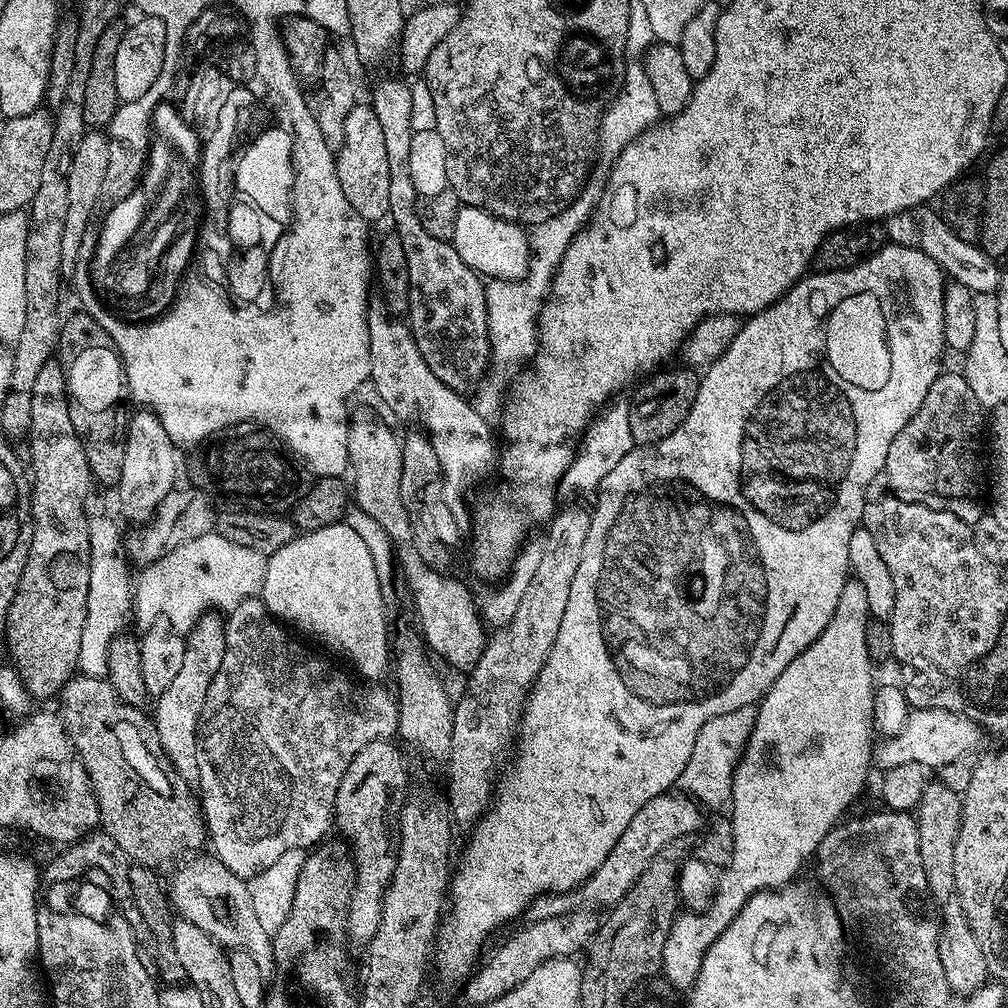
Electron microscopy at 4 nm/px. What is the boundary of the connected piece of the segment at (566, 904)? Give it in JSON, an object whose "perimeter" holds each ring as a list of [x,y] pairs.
{"perimeter":[[[676,790],[666,791],[658,798],[650,798],[650,802],[646,802],[646,806],[642,806],[642,810],[638,810],[638,814],[634,814],[630,826],[626,826],[625,832],[622,833],[622,838],[618,838],[618,842],[614,842],[614,850],[610,850],[610,854],[606,854],[606,862],[602,862],[602,866],[598,866],[598,870],[594,870],[594,874],[585,884],[581,884],[579,888],[571,892],[537,896],[528,905],[527,919],[534,921],[566,916],[573,911],[574,906],[583,906],[588,910],[611,909],[612,905],[618,903],[628,893],[630,886],[634,886],[634,882],[638,882],[638,878],[642,878],[642,870],[646,870],[646,866],[650,866],[650,858],[654,858],[654,854],[658,854],[658,850],[662,850],[662,846],[670,846],[670,842],[674,842],[674,838],[692,836],[701,831],[702,825],[705,823],[703,814],[705,815],[697,801]]]}

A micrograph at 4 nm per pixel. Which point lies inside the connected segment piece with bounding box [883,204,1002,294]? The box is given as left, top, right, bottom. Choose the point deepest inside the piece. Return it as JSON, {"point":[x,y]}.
{"point":[965,263]}

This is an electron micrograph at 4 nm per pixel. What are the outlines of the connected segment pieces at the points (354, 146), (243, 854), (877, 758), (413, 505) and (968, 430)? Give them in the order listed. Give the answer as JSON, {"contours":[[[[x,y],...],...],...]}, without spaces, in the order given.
{"contours":[[[[357,102],[350,110],[349,117],[346,118],[346,134],[342,138],[342,146],[334,154],[336,158],[336,177],[342,186],[342,194],[350,206],[361,218],[369,222],[385,219],[388,216],[390,206],[390,162],[386,154],[386,141],[382,135],[382,126],[378,123],[371,103]]],[[[253,598],[250,600],[244,600],[237,606],[237,608],[231,609],[227,613],[226,623],[224,625],[224,633],[226,634],[226,648],[222,654],[222,664],[218,666],[218,674],[214,674],[214,682],[210,682],[210,690],[206,690],[206,702],[202,706],[202,714],[200,715],[200,721],[198,722],[198,730],[196,731],[196,745],[200,753],[198,754],[198,770],[200,771],[200,779],[198,781],[198,799],[200,801],[200,807],[204,813],[204,823],[206,825],[206,836],[210,841],[211,851],[214,853],[217,860],[222,862],[222,866],[226,866],[226,870],[230,870],[238,878],[242,878],[244,881],[250,881],[254,879],[258,874],[262,874],[262,870],[266,870],[266,866],[272,865],[273,862],[278,862],[278,858],[282,858],[282,854],[286,854],[286,850],[294,850],[295,848],[303,848],[305,850],[311,849],[313,846],[319,845],[321,841],[325,839],[324,836],[334,824],[334,813],[336,810],[336,795],[338,794],[338,782],[342,782],[342,774],[346,774],[346,766],[350,766],[350,762],[354,762],[354,754],[358,754],[358,750],[362,750],[362,746],[370,746],[370,742],[375,740],[392,740],[397,735],[400,727],[400,705],[397,697],[393,695],[391,691],[388,692],[383,688],[383,683],[380,682],[361,682],[355,675],[347,676],[340,668],[335,668],[328,660],[323,660],[320,656],[315,656],[312,652],[307,652],[302,645],[296,640],[291,640],[288,637],[289,629],[285,627],[281,621],[277,620],[275,616],[269,612],[267,606],[265,606],[263,599]]],[[[917,708],[909,711],[908,721],[902,726],[902,730],[898,730],[898,734],[885,736],[875,745],[874,764],[880,770],[903,764],[920,764],[925,770],[939,770],[947,763],[961,759],[966,750],[973,751],[981,740],[980,725],[975,724],[963,711],[951,708]]],[[[423,435],[404,436],[401,466],[401,496],[413,524],[413,542],[430,567],[448,570],[452,564],[452,547],[459,542],[462,530],[456,524],[450,506],[444,501],[444,477],[431,444]]],[[[945,371],[936,379],[934,386],[926,390],[926,398],[922,398],[922,406],[918,406],[914,418],[910,418],[910,422],[906,422],[902,430],[898,430],[894,442],[890,442],[890,454],[886,454],[884,463],[889,489],[899,500],[931,504],[933,508],[954,513],[961,520],[976,521],[982,514],[975,496],[980,488],[980,443],[983,440],[985,443],[986,416],[978,398],[974,398],[974,390],[970,390],[959,371]]]]}

